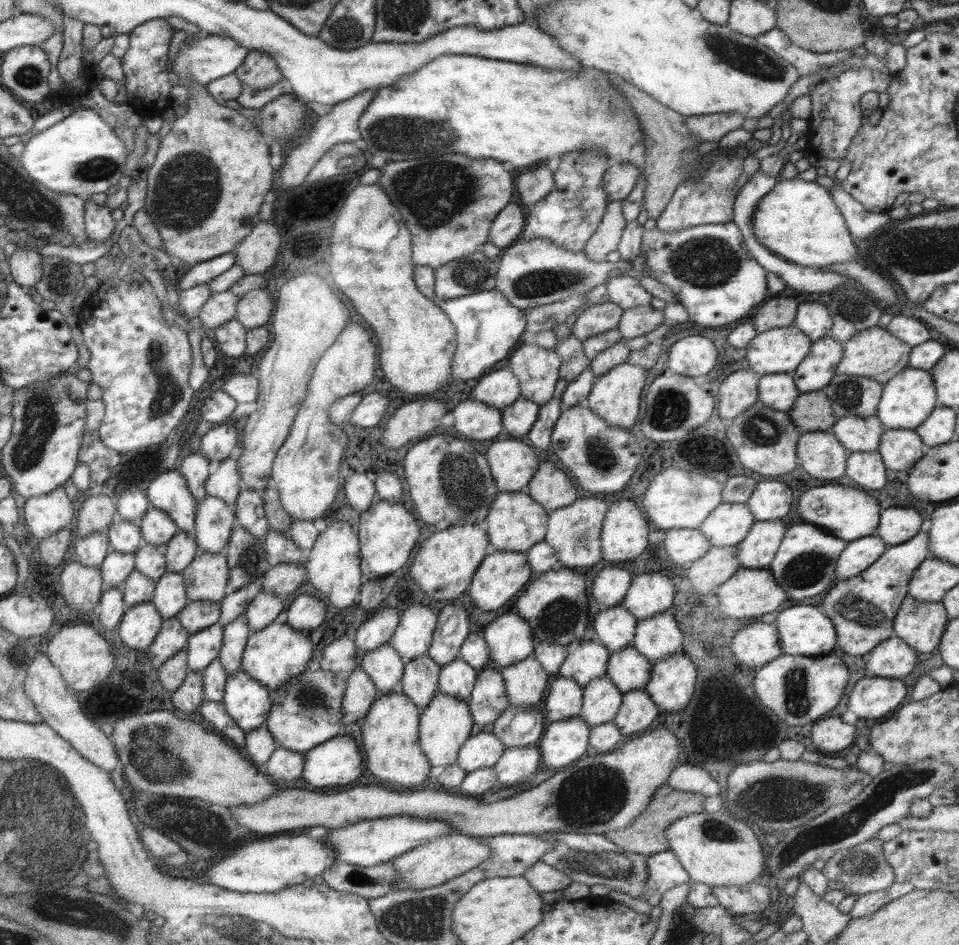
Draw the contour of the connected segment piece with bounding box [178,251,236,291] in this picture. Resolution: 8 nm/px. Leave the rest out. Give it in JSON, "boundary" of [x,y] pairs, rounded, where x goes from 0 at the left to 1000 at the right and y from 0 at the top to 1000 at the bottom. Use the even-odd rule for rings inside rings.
{"boundary":[[[245,267],[227,271],[226,273],[214,275],[206,279],[198,281],[194,290],[186,299],[186,305],[189,307],[198,306],[209,301],[219,299],[223,294],[229,292],[244,281],[246,277]]]}

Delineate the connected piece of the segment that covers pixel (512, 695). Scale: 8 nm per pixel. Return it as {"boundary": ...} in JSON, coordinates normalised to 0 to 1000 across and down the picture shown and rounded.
{"boundary":[[[556,692],[542,701],[521,707],[521,710],[534,747],[563,746],[565,734],[575,717]]]}

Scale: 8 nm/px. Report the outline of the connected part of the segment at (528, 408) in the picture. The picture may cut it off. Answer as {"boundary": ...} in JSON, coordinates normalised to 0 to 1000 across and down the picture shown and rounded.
{"boundary":[[[542,418],[531,431],[523,434],[525,450],[534,461],[550,461],[561,444],[563,429]]]}

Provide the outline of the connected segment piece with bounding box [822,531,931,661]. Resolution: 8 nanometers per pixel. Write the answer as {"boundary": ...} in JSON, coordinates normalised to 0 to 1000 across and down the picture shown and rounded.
{"boundary":[[[959,562],[949,571],[932,578],[925,577],[922,586],[903,603],[883,613],[873,614],[859,633],[859,648],[870,659],[873,683],[881,692],[905,698],[907,689],[933,671],[932,653],[948,628],[948,616],[961,594],[970,586],[970,568]]]}

